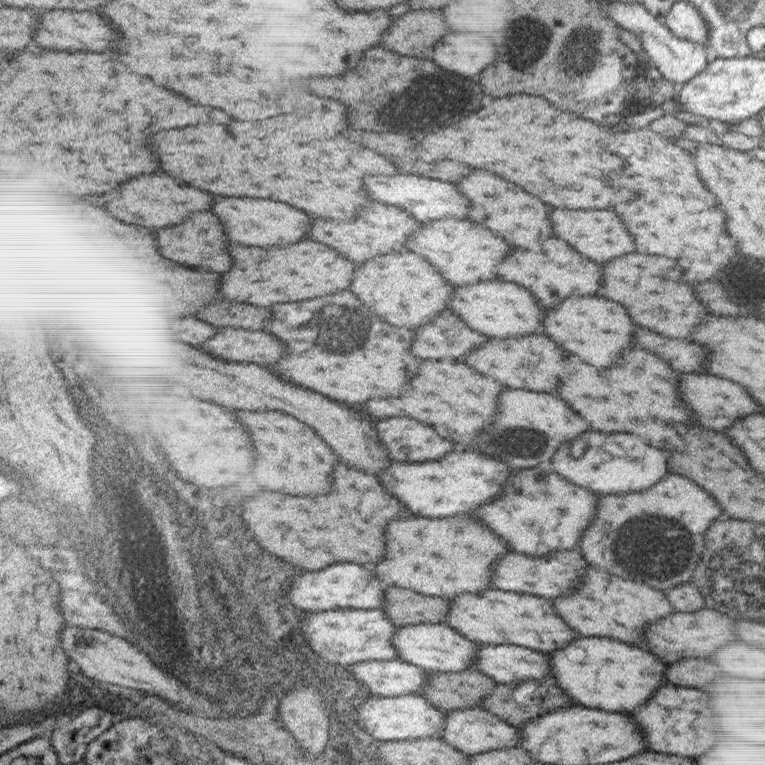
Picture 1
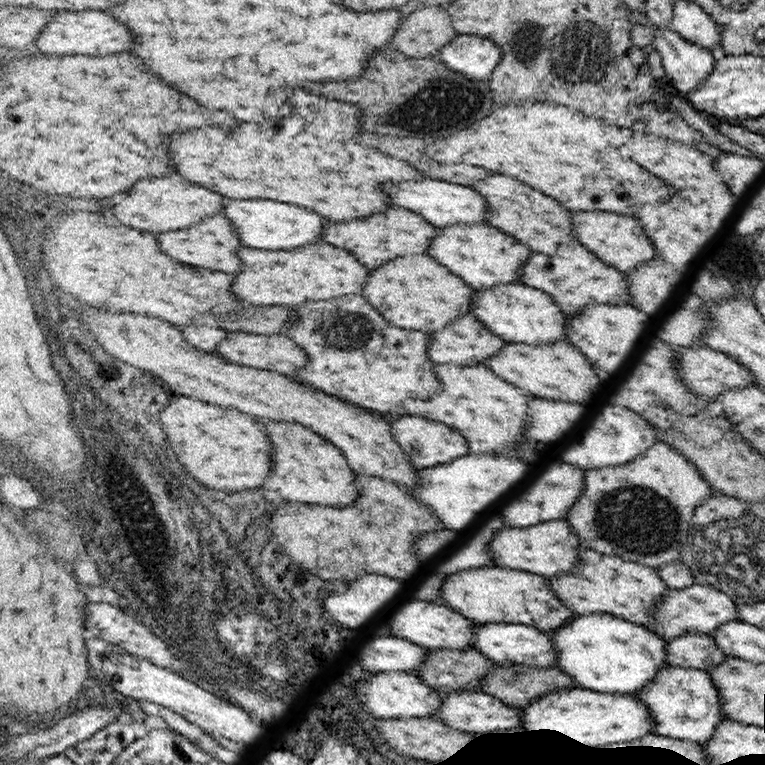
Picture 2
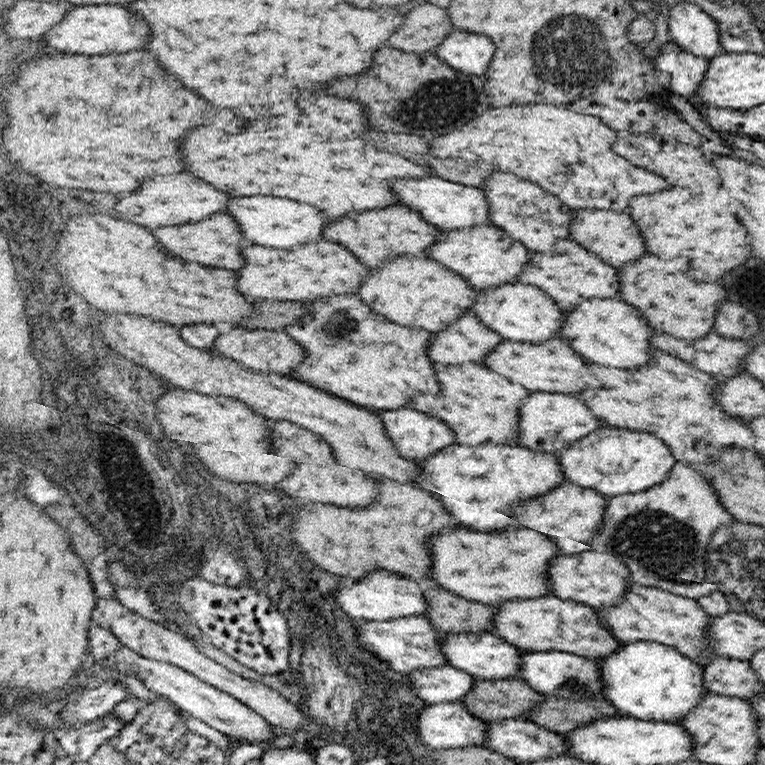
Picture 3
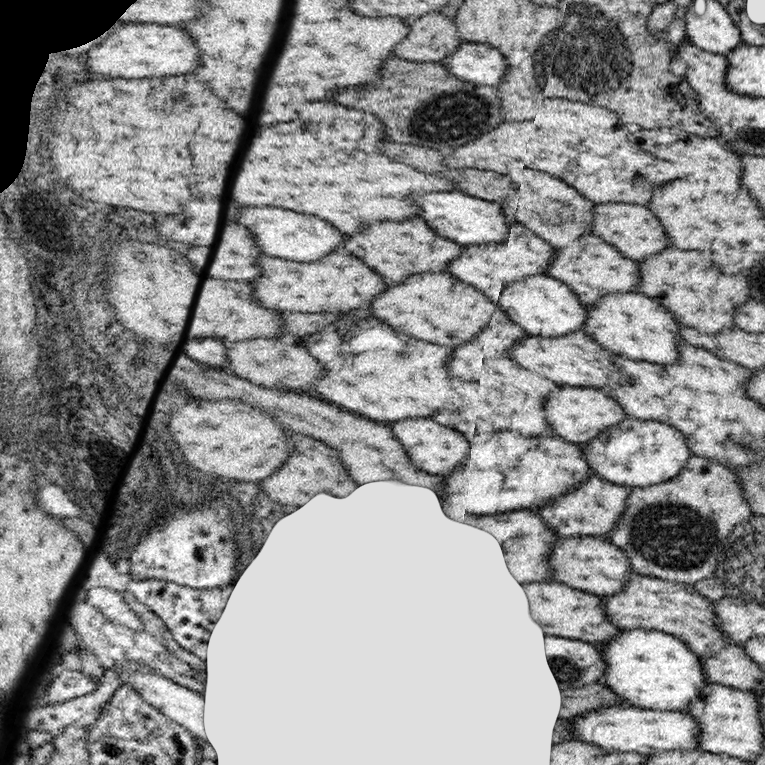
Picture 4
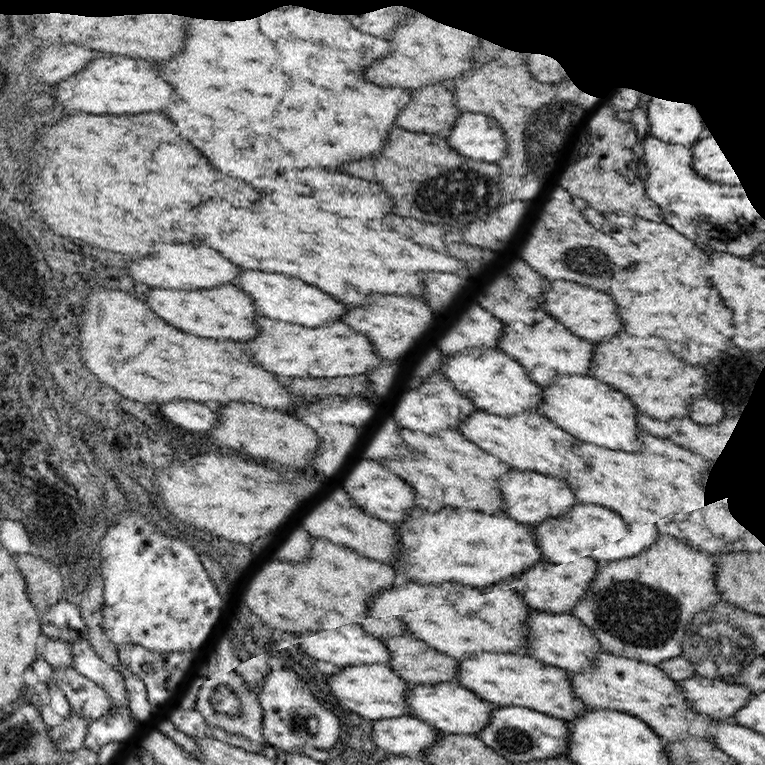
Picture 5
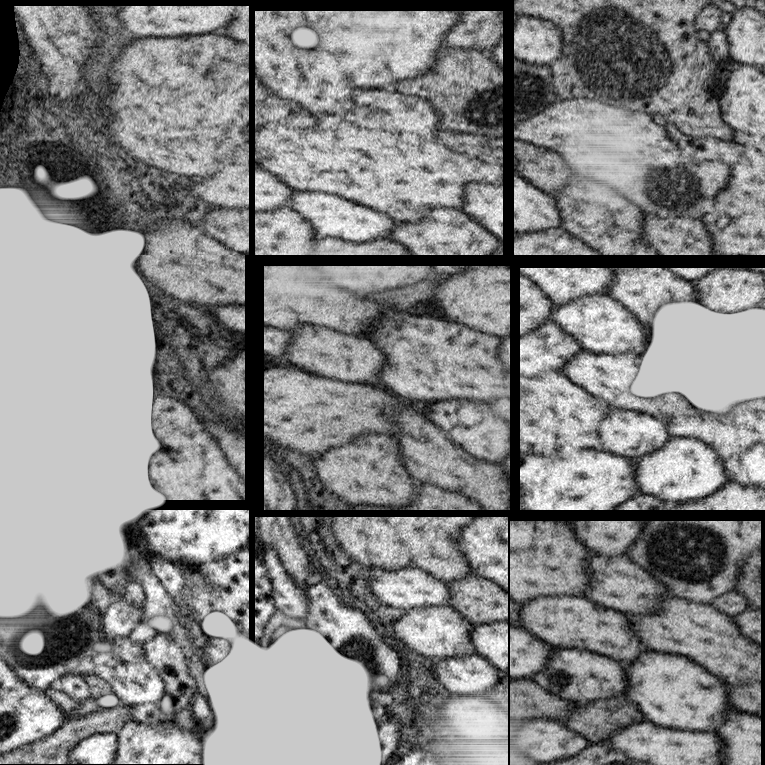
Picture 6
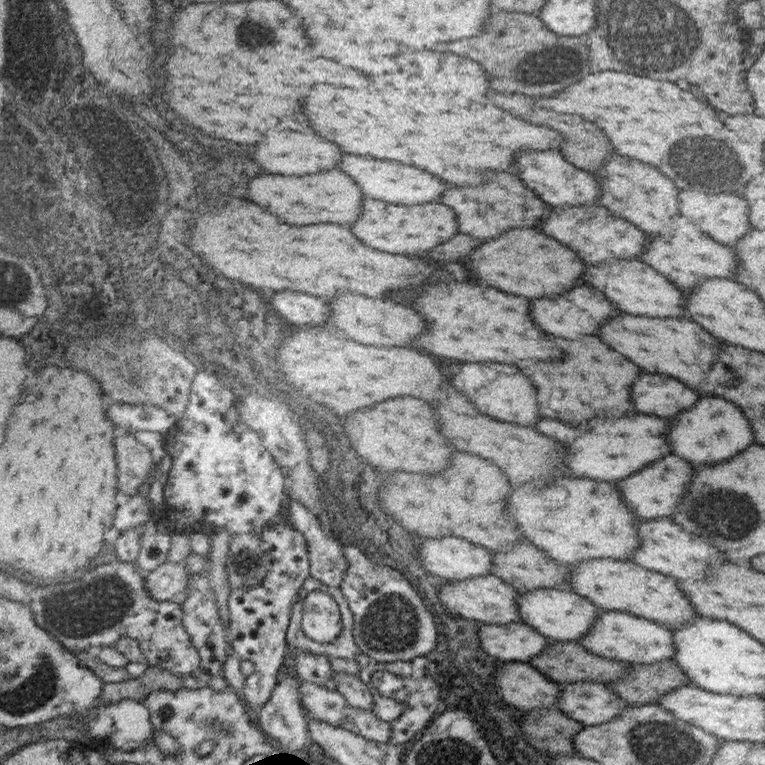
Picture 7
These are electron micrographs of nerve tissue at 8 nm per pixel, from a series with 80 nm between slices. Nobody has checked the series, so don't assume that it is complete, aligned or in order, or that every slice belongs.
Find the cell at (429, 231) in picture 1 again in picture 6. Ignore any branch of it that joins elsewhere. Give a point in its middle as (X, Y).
(565, 272)

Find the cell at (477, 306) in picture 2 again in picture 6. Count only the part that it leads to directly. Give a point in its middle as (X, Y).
(601, 325)

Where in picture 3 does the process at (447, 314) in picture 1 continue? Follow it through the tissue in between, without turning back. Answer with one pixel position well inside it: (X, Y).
(469, 341)

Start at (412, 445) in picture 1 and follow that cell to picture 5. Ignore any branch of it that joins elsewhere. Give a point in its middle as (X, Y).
(385, 496)

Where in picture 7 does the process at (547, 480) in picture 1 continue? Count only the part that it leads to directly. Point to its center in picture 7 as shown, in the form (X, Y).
(654, 492)

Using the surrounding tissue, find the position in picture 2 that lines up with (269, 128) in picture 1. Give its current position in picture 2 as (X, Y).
(264, 128)

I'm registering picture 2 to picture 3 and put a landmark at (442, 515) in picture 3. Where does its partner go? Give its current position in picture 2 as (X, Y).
(444, 521)

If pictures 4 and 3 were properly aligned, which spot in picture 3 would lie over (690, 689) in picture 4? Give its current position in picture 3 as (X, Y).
(704, 704)

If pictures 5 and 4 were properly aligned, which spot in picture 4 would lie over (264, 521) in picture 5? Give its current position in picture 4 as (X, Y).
(286, 454)

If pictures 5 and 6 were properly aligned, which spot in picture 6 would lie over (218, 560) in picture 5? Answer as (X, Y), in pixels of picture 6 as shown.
(271, 473)

